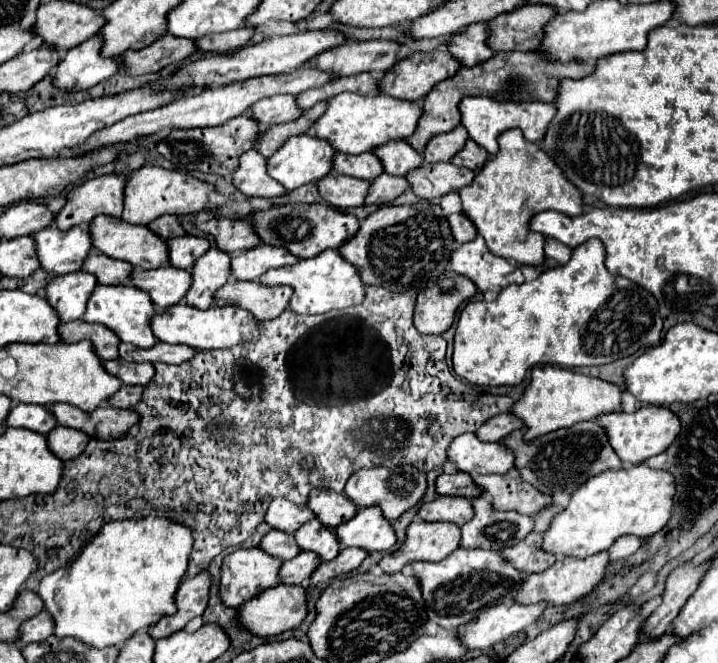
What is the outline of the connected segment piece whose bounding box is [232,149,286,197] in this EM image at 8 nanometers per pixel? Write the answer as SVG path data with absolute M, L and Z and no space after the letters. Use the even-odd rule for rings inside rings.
M252 149L240 157L240 167L232 175L232 181L246 197L282 197L282 195L286 195L286 189L282 189L282 185L278 185L278 181L268 177L266 157L260 155L256 149Z

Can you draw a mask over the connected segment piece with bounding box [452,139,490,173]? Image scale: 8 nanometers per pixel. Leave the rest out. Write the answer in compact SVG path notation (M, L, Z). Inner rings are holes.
M468 139L466 145L464 145L464 149L454 155L452 163L460 165L460 167L466 167L466 169L472 169L474 173L478 173L478 169L482 169L482 165L488 159L490 159L490 155L486 155L486 151L480 145L474 145L474 141ZM468 165L480 165L480 167L468 167Z

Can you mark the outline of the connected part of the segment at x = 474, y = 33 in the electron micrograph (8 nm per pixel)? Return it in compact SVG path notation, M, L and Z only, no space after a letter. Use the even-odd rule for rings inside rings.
M472 23L464 33L450 41L450 53L464 67L480 65L494 55L490 45L486 45L486 37L490 37L490 29L486 29L486 25L488 23Z

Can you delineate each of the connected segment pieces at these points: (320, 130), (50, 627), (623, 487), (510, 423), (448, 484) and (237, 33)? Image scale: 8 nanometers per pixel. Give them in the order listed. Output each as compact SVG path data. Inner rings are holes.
M340 93L328 101L326 113L314 123L318 137L330 141L330 145L340 153L366 153L388 141L404 141L414 135L418 119L422 117L422 107L414 101L394 99L390 95L362 97L356 93Z
M42 611L36 617L28 619L20 629L20 641L22 643L46 641L50 635L54 635L54 621L52 621L48 611Z
M644 463L634 465L630 469L612 469L608 473L598 473L598 477L590 477L570 499L568 507L558 513L550 525L550 529L544 533L544 551L550 551L554 555L570 555L570 557L588 557L598 551L608 549L618 537L622 535L638 535L638 537L650 537L666 527L666 523L672 517L674 511L674 495L676 495L676 481L674 475L666 469L652 469Z
M502 413L498 417L492 417L482 425L482 429L476 431L476 435L482 441L502 441L506 435L510 435L516 429L522 429L522 419L514 417L514 413Z
M456 473L456 475L440 475L436 481L436 491L440 495L460 495L460 497L480 497L482 489L478 489L478 485L474 485L472 477L468 473Z
M246 27L234 29L230 33L214 33L210 37L198 39L196 41L198 43L196 49L202 51L202 53L212 53L212 51L216 51L216 53L230 53L230 51L236 51L236 49L244 47L250 41L252 35L254 35L254 31L246 29Z

